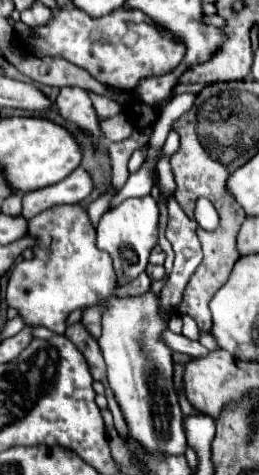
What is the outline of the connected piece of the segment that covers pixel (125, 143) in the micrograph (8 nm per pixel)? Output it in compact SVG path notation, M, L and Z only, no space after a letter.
M133 130L133 136L127 138L127 140L121 140L121 142L115 142L115 144L109 144L109 160L111 160L111 172L113 172L113 188L115 190L121 190L123 184L127 182L129 178L129 170L127 170L127 162L131 158L131 154L139 148L143 148L149 140L151 132L141 132L141 130Z

